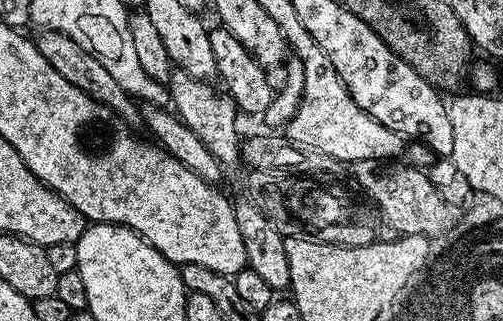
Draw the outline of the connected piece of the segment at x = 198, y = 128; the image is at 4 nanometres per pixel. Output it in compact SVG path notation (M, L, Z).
M173 72L170 78L170 101L173 106L176 104L175 116L202 141L222 166L229 167L241 160L242 133L236 130L238 110L227 92L212 87L209 82L194 79L188 73Z

